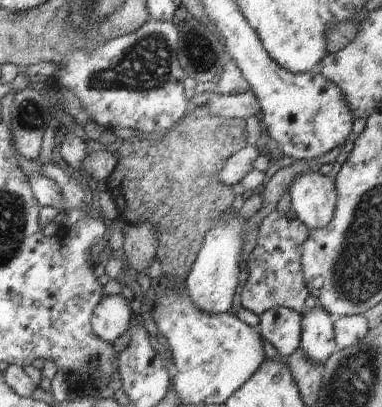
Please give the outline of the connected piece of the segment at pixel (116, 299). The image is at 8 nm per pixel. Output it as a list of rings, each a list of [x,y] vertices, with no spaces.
[[[129,292],[119,295],[105,295],[93,309],[92,331],[104,341],[113,344],[117,337],[128,332],[131,317]]]

